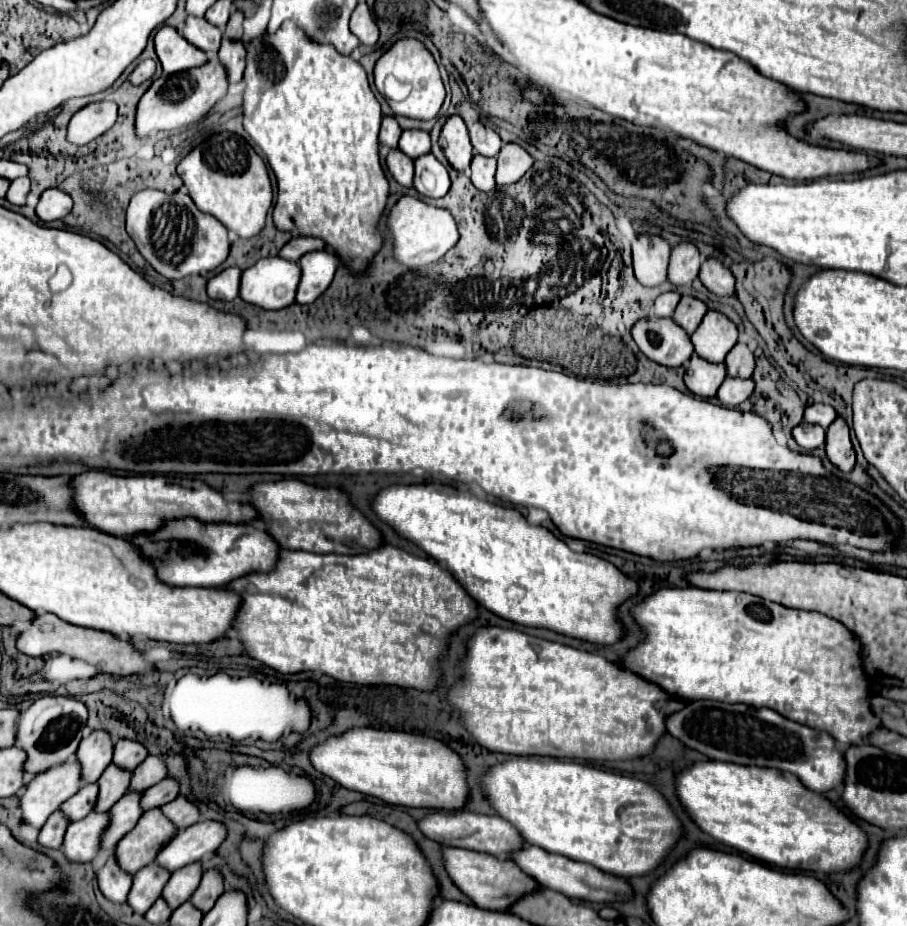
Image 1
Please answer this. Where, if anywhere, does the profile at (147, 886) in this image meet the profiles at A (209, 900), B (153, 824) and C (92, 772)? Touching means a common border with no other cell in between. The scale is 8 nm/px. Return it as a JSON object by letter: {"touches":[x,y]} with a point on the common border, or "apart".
{"A":"apart","B":{"touches":[143,867]},"C":"apart"}

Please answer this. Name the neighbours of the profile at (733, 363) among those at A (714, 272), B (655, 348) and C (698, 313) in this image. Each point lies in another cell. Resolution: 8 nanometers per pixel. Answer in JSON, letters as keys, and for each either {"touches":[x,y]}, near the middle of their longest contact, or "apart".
{"A":"apart","B":"apart","C":"apart"}

